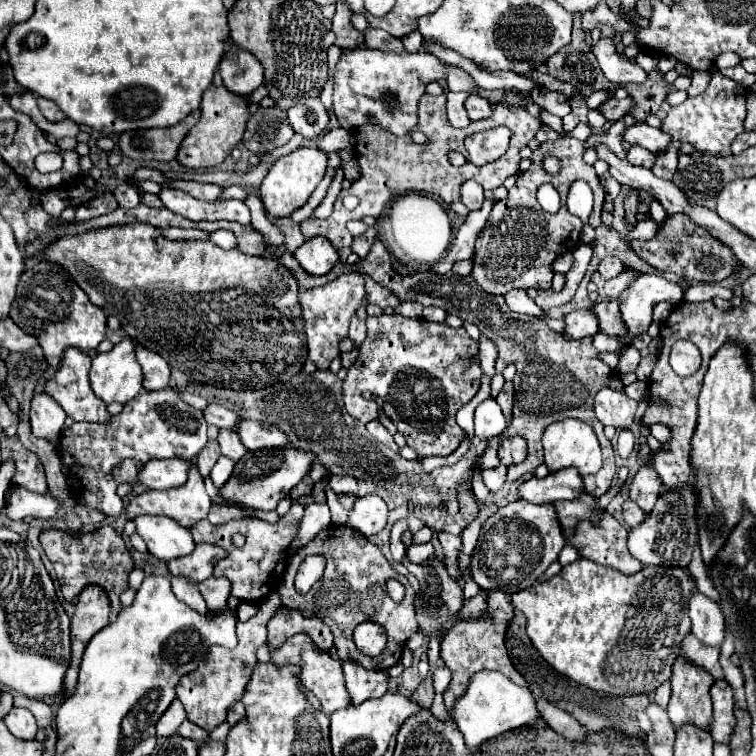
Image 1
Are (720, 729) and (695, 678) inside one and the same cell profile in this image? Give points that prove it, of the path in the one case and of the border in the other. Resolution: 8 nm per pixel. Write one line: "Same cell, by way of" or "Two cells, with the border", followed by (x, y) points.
Two cells, with the border (708, 730), (708, 726), (710, 725), (711, 717), (713, 714), (712, 697), (710, 694), (710, 690), (713, 686), (713, 683), (716, 680)

